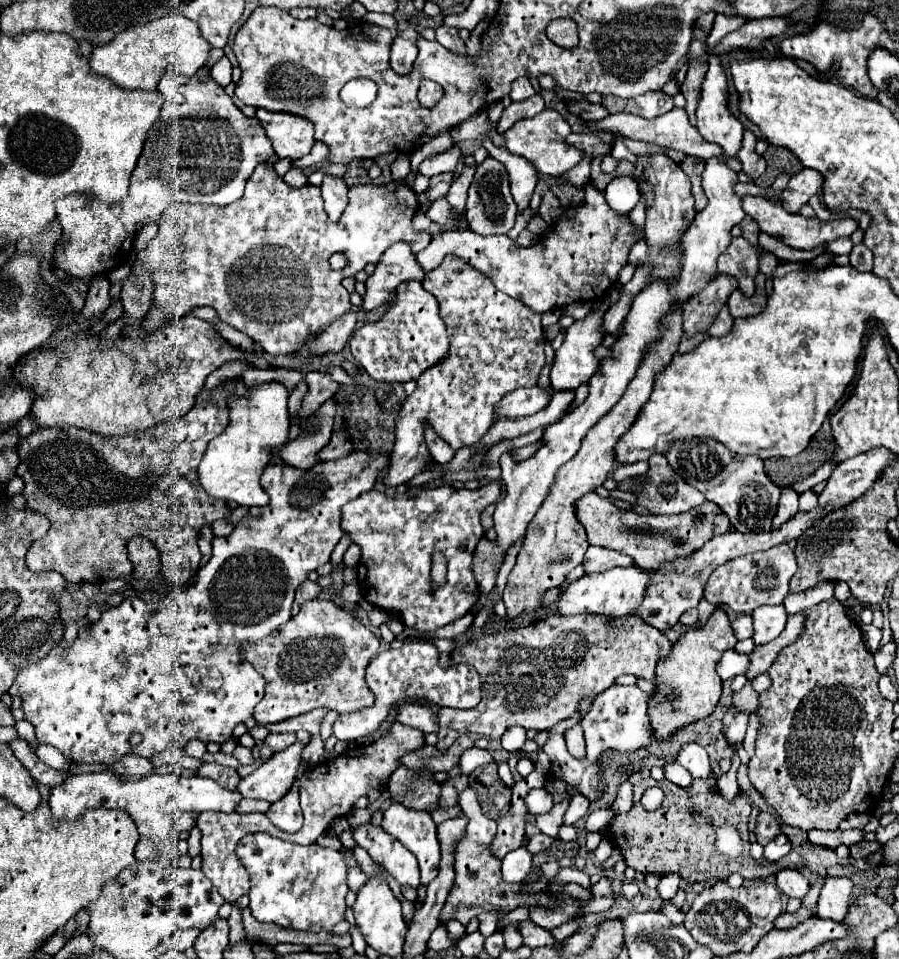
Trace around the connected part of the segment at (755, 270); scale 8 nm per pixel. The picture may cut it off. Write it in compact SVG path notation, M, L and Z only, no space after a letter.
M743 236L733 238L729 248L717 258L717 276L729 274L737 280L737 288L745 298L755 292L755 276L759 274L759 248L751 246Z

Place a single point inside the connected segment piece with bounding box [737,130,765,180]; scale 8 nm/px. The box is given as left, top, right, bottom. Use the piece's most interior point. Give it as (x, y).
(753, 165)

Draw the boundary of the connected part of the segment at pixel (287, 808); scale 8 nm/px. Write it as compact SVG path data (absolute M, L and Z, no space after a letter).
M303 760L301 766L299 766L299 772L297 772L297 778L291 786L291 790L281 798L277 800L275 804L271 804L271 808L267 810L267 818L281 830L285 832L297 832L301 826L303 826L303 814L301 814L301 808L299 808L299 780L305 772L309 764Z

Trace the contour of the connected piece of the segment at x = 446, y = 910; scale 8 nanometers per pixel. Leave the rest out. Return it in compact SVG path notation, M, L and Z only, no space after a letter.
M471 804L469 808L465 808L465 812L469 816L469 824L465 828L463 838L455 846L455 862L453 862L455 882L453 882L453 888L439 914L439 922L445 926L449 920L463 922L463 920L477 916L479 912L497 912L499 914L497 924L499 924L507 912L511 912L519 906L527 906L527 908L539 906L545 910L555 910L563 902L561 886L557 886L555 882L549 882L549 880L539 880L529 888L529 892L525 892L523 884L505 882L501 876L501 858L497 858L489 850L489 844L497 834L497 822L487 818L477 804Z

